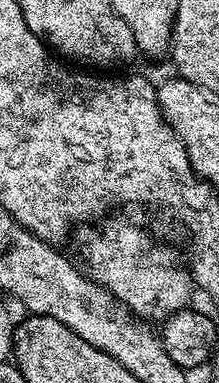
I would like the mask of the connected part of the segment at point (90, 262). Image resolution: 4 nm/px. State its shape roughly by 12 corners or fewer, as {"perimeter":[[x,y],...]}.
{"perimeter":[[144,227],[77,231],[86,277],[154,324],[191,305],[189,269]]}

